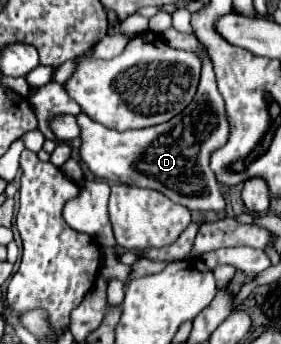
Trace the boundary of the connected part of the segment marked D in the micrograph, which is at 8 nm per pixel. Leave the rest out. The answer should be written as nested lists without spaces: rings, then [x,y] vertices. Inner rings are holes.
[[[202,59],[202,63],[202,77],[194,101],[172,121],[136,131],[116,131],[92,121],[84,113],[78,115],[82,141],[78,153],[92,175],[112,183],[156,189],[190,211],[226,209],[226,201],[208,161],[210,153],[228,141],[228,121],[224,101],[216,89],[212,63],[208,59]]]

